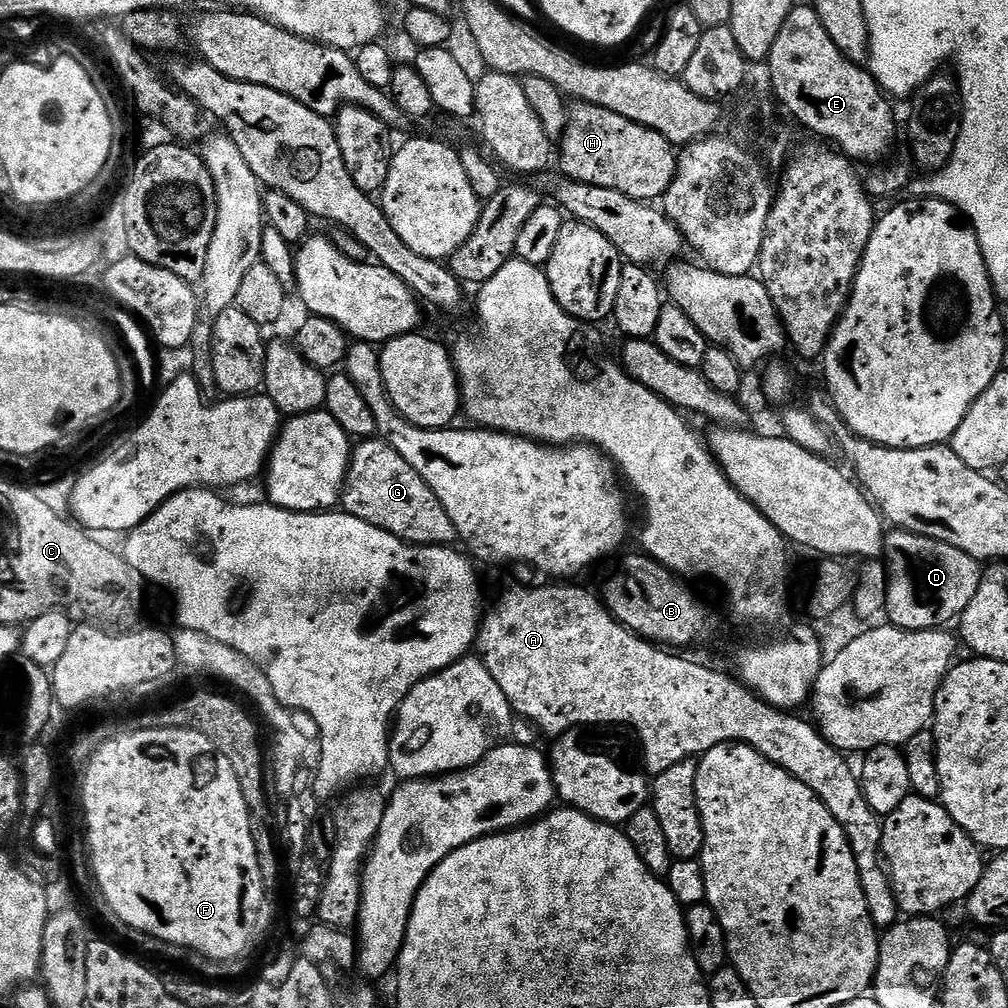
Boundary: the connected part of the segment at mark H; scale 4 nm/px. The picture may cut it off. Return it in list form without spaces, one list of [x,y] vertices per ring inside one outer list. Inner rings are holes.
[[[573,103],[568,109],[568,125],[564,131],[564,136],[558,142],[558,164],[562,167],[563,175],[569,176],[572,180],[578,182],[586,182],[590,186],[606,186],[606,190],[622,190],[622,194],[626,194],[630,198],[641,202],[656,202],[663,197],[664,192],[670,186],[670,182],[674,182],[676,177],[676,158],[677,149],[666,138],[662,138],[662,134],[658,134],[658,130],[650,130],[646,126],[642,126],[638,122],[630,122],[630,118],[622,118],[622,114],[614,114],[614,110],[606,110],[602,106],[594,106],[593,104]]]

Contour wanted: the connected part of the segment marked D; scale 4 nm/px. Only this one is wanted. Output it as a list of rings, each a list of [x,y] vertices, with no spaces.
[[[892,530],[885,535],[883,559],[888,570],[887,623],[893,628],[905,628],[908,632],[931,632],[943,629],[948,623],[959,621],[966,606],[974,602],[982,575],[981,561],[941,540],[919,536],[916,532]]]

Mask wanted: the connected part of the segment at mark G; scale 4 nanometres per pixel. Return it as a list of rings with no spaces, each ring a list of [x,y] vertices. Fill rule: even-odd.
[[[366,438],[352,451],[341,505],[348,515],[385,529],[400,540],[421,547],[448,546],[457,541],[456,527],[446,508],[410,463],[385,440]]]

